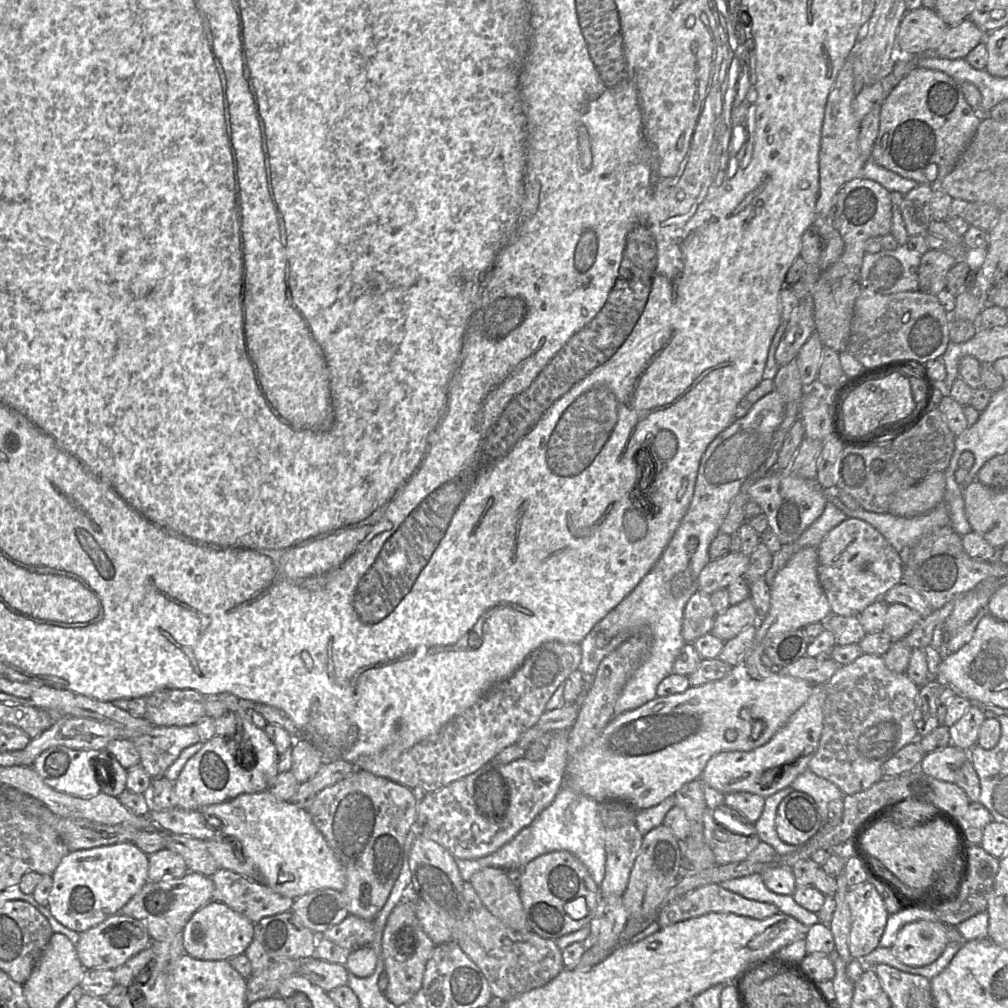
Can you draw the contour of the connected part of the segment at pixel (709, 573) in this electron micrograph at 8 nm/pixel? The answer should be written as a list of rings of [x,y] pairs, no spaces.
[[[740,551],[710,560],[698,576],[698,591],[711,595],[726,588],[736,578],[745,575],[748,564],[749,556]]]

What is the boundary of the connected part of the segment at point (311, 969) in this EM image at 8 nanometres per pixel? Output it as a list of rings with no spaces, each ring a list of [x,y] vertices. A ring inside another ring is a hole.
[[[316,956],[300,960],[299,974],[325,992],[347,985],[348,981],[348,970],[345,965],[329,963]]]

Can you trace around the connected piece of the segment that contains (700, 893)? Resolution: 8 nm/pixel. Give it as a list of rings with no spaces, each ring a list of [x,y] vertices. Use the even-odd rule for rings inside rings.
[[[709,884],[696,888],[664,904],[658,911],[656,921],[663,928],[711,912],[733,913],[739,916],[762,920],[779,913],[780,910],[773,904],[748,900],[739,894],[722,888],[719,884]]]

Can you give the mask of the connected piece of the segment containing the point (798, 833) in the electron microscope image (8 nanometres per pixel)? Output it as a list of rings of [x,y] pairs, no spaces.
[[[794,790],[778,806],[775,829],[785,843],[802,846],[821,828],[819,807],[808,794]]]

